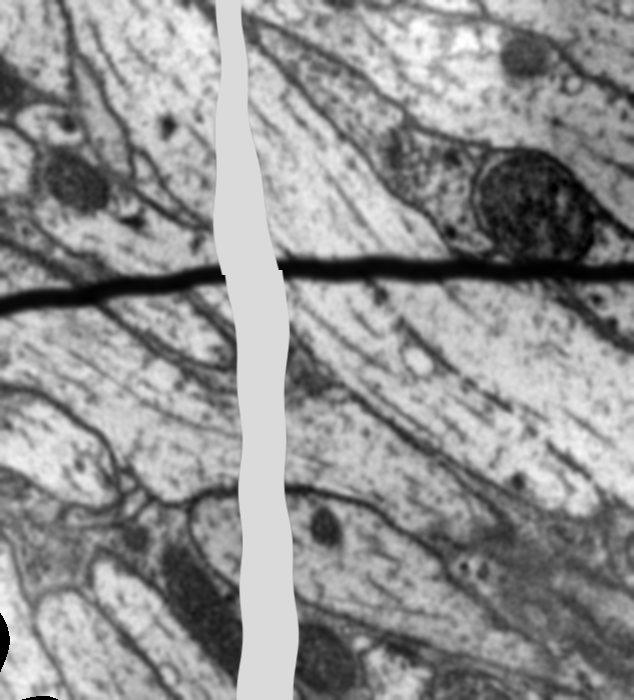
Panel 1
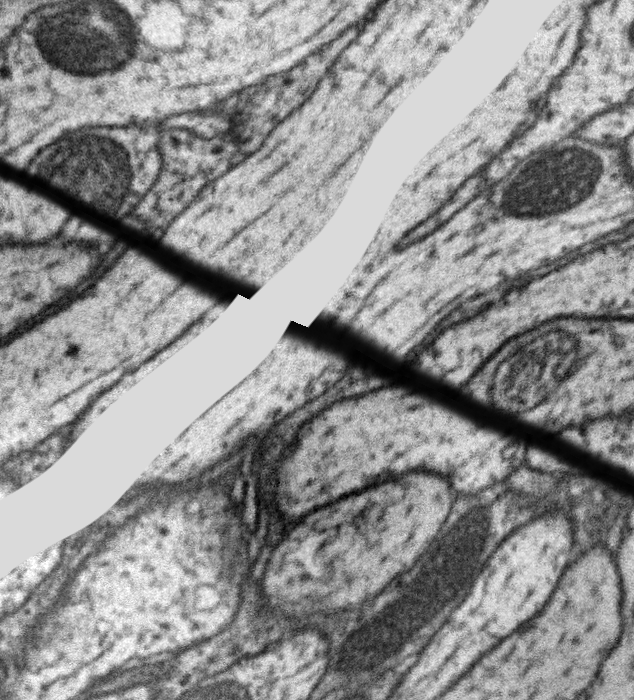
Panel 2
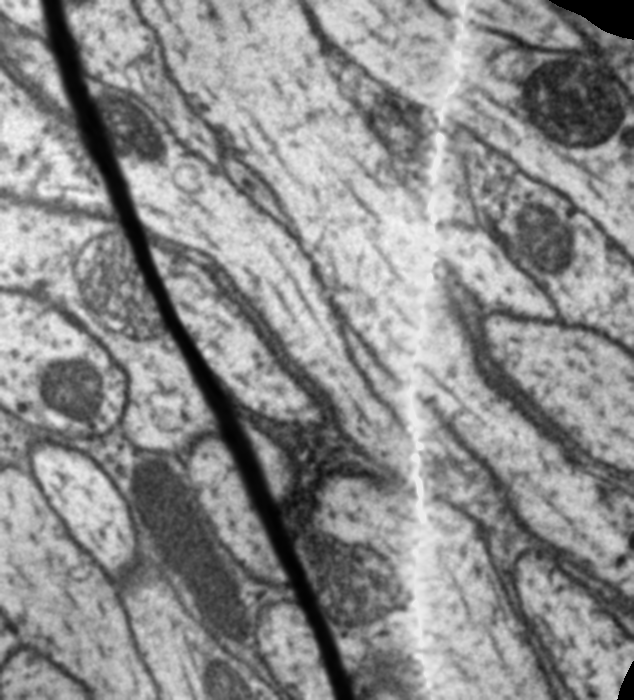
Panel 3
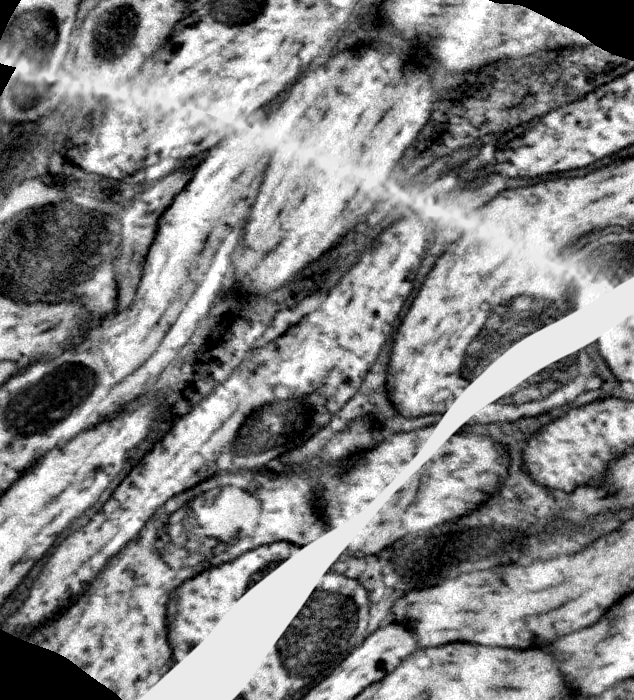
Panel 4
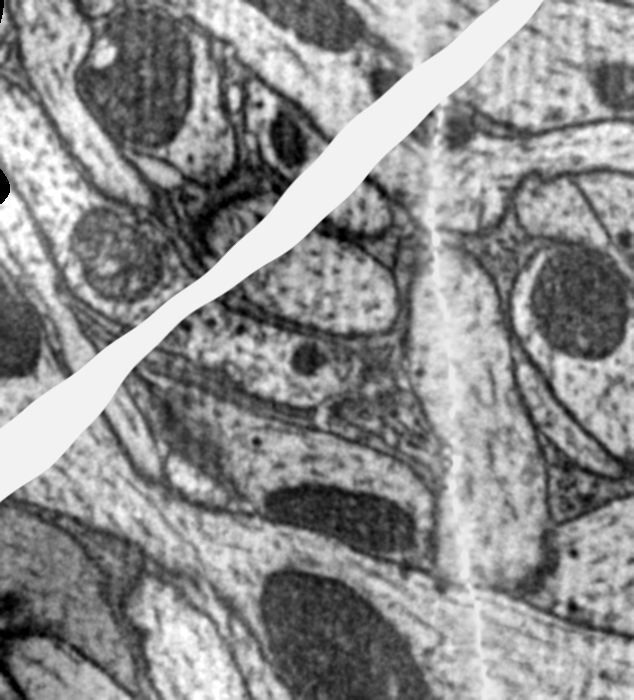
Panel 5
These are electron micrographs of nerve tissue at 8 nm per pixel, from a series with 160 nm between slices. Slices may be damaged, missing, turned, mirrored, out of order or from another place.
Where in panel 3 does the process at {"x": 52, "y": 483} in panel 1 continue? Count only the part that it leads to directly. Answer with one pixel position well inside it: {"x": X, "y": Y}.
{"x": 49, "y": 373}

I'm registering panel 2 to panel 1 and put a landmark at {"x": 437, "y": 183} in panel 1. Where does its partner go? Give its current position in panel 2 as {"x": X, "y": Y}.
{"x": 183, "y": 164}

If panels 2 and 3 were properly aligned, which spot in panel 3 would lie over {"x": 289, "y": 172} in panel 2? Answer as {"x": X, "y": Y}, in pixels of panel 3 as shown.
{"x": 354, "y": 185}

